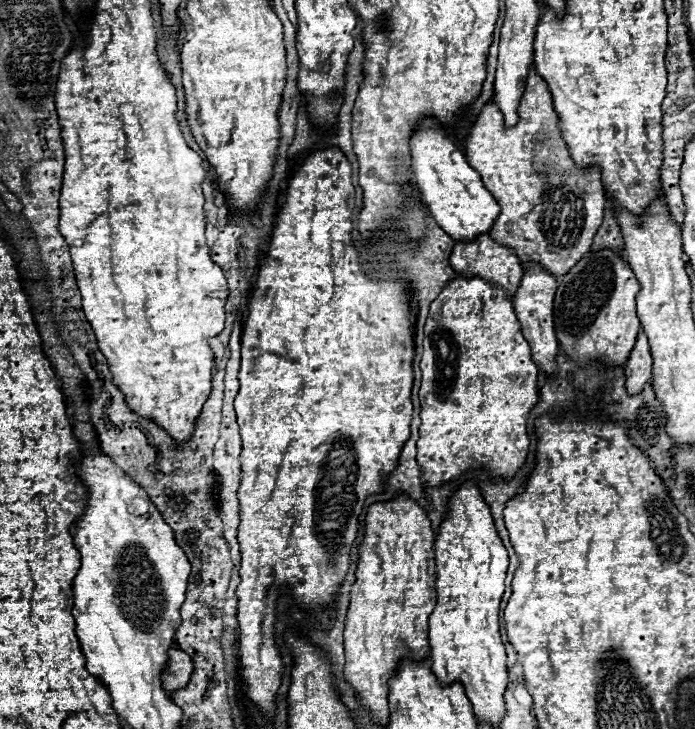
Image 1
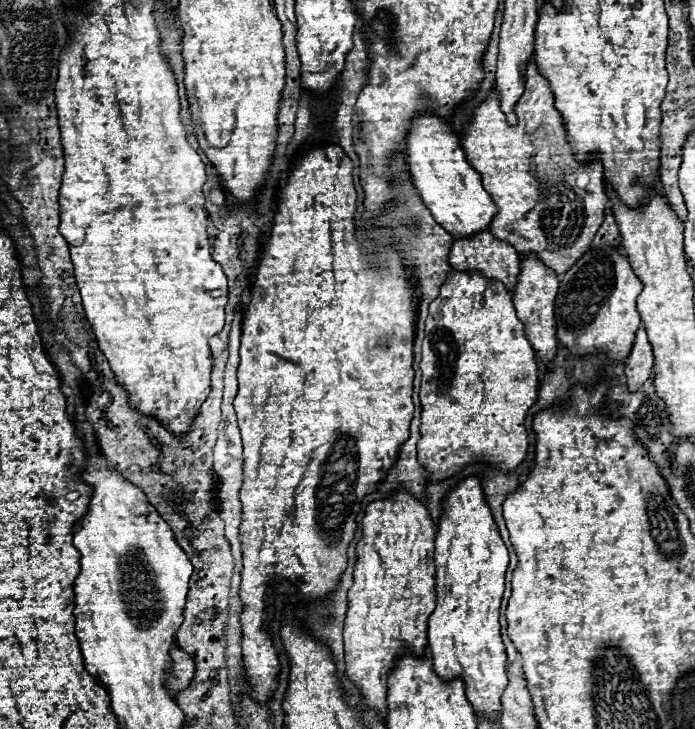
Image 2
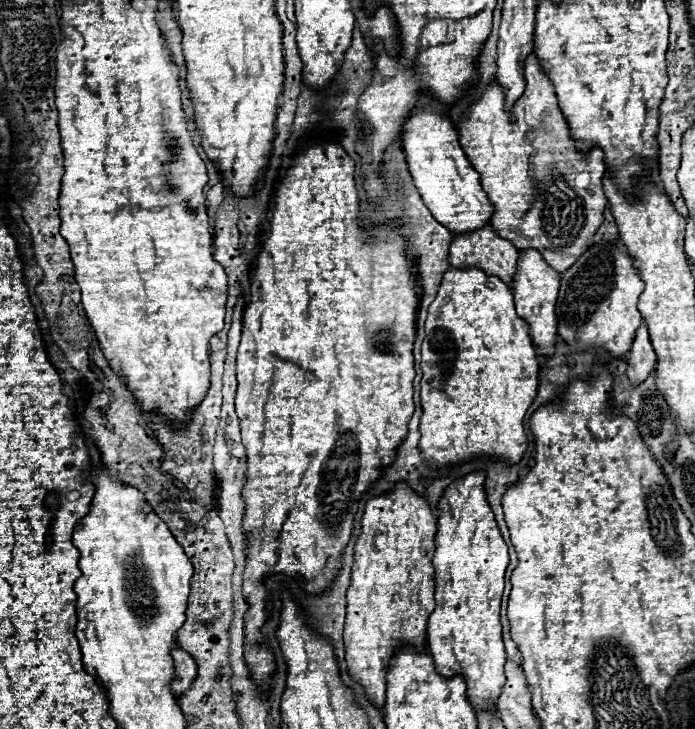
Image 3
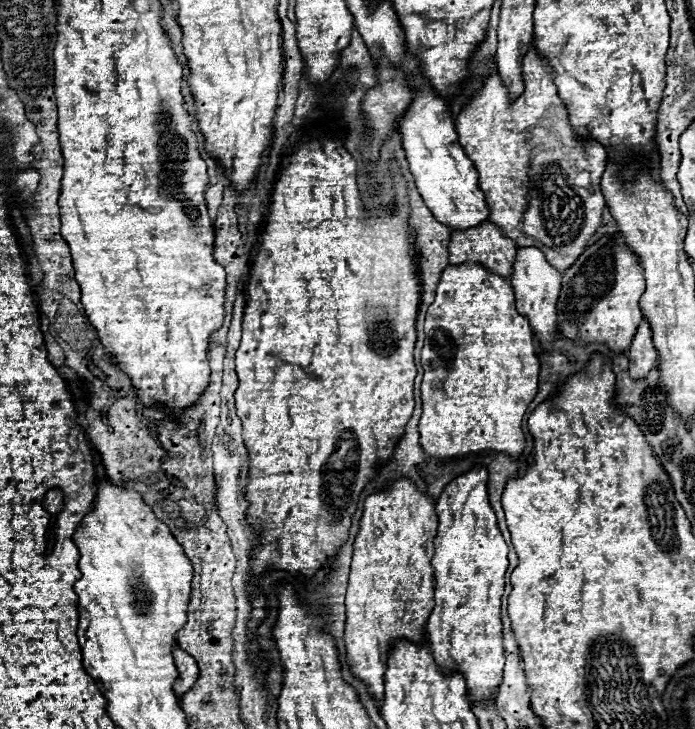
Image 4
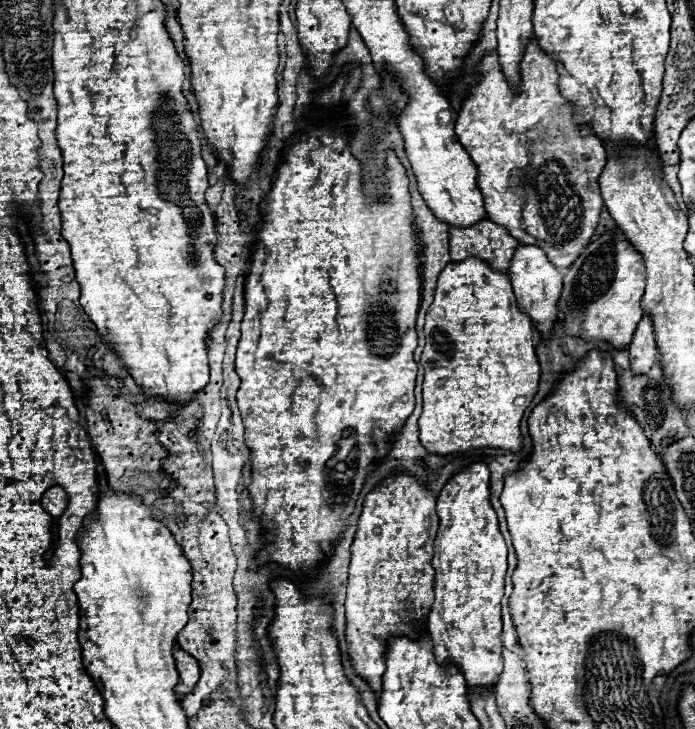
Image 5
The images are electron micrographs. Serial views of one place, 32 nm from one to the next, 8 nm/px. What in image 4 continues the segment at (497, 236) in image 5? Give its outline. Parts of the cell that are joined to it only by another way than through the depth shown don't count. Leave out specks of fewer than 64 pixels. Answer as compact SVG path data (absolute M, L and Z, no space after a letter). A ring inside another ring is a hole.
M490 222L482 226L452 232L450 240L450 262L484 262L494 274L502 274L506 280L512 276L516 244L502 236L500 228Z

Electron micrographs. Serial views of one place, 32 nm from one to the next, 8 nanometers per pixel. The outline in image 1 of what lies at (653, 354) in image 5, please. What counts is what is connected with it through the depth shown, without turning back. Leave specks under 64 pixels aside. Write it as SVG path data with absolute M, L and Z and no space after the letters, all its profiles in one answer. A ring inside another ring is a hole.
M644 332L638 334L636 346L626 362L624 374L626 374L626 390L630 394L640 394L640 390L644 390L644 384L652 376L652 356Z

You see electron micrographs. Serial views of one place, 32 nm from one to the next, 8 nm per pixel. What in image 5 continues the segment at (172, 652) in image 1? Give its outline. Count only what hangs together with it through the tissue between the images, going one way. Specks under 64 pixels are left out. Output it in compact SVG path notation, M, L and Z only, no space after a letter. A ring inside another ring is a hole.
M176 650L174 652L174 658L176 658L176 666L178 666L178 672L180 672L180 680L178 680L178 686L174 688L176 690L176 694L188 694L194 686L196 686L196 682L198 682L198 678L200 678L200 666L198 666L198 662L190 656L190 654L186 654L184 650Z

